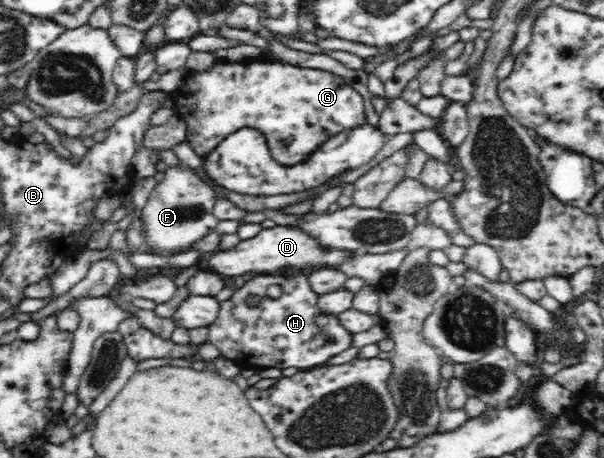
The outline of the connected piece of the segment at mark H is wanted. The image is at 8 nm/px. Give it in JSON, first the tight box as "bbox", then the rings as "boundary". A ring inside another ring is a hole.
{"bbox":[208,273,354,368],"boundary":[[[299,273],[299,284],[279,284],[277,275],[257,276],[251,282],[234,289],[233,295],[220,302],[217,318],[208,326],[208,341],[221,351],[221,357],[234,361],[240,368],[313,368],[317,364],[327,362],[332,356],[353,346],[354,335],[351,334],[337,314],[324,314],[319,307],[319,294],[307,284],[307,276]],[[278,284],[282,295],[272,299],[267,295],[267,288]],[[249,296],[259,296],[259,304],[251,306],[247,303]]]}

